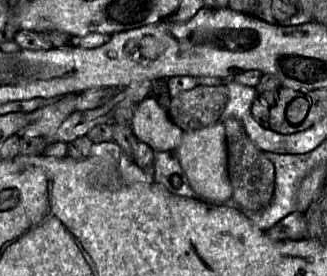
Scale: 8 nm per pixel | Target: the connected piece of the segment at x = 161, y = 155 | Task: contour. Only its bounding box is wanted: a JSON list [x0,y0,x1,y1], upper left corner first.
[154,150,199,198]

